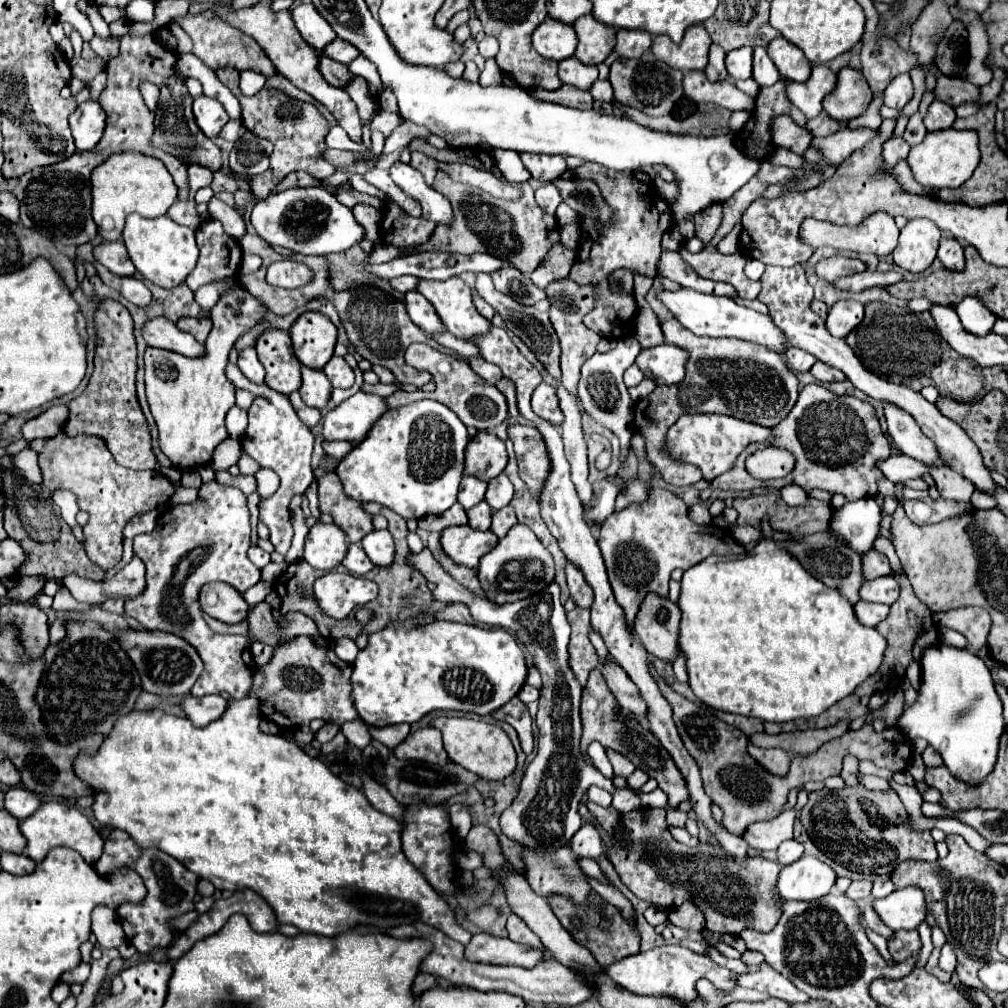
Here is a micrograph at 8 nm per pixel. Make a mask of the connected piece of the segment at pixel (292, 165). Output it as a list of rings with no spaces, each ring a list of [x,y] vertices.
[[[222,67],[220,71],[216,71],[216,75],[238,97],[240,107],[242,107],[244,127],[250,129],[252,133],[268,139],[274,145],[268,171],[252,177],[252,181],[250,181],[250,189],[258,199],[264,199],[268,193],[272,193],[272,189],[292,171],[306,171],[318,181],[334,175],[336,169],[322,157],[326,151],[324,139],[330,131],[330,123],[322,117],[322,113],[314,105],[302,103],[294,97],[284,95],[278,89],[266,89],[266,87],[260,89],[256,95],[246,97],[238,89],[238,71],[234,67]]]

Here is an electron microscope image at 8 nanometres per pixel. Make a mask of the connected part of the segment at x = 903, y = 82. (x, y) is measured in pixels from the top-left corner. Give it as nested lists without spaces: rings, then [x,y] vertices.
[[[898,75],[890,81],[890,85],[884,91],[884,105],[892,109],[902,109],[912,99],[912,81],[910,75]]]

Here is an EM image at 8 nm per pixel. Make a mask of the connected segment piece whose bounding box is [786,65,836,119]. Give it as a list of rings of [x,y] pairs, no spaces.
[[[816,65],[812,75],[804,83],[788,83],[786,95],[788,99],[808,117],[816,117],[822,111],[822,99],[830,93],[836,85],[836,73],[824,65]]]

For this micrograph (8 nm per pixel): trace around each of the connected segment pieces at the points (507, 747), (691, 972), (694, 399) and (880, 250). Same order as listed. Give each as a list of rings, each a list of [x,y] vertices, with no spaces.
[[[440,717],[432,725],[442,731],[444,749],[446,749],[448,757],[454,763],[462,765],[464,769],[478,775],[480,779],[502,781],[514,773],[516,751],[512,747],[510,737],[498,725],[490,725],[484,721],[472,721],[472,719],[464,719],[464,717],[460,717],[460,719],[458,717]]]
[[[662,945],[632,957],[626,957],[622,961],[616,961],[608,967],[602,967],[602,973],[616,985],[636,993],[636,995],[670,995],[680,1001],[692,1001],[696,999],[696,989],[694,983],[698,979],[708,979],[716,987],[728,991],[736,987],[736,973],[728,971],[720,965],[716,965],[708,955],[698,955],[692,949],[678,947],[678,945]]]
[[[664,321],[662,331],[668,343],[680,345],[690,353],[690,361],[686,365],[684,381],[677,385],[656,386],[652,395],[634,405],[634,425],[644,439],[660,441],[684,411],[726,413],[762,427],[774,427],[798,401],[800,381],[784,365],[784,359],[778,353],[742,339],[698,337],[678,321]]]
[[[882,211],[876,215],[870,215],[860,227],[836,227],[832,223],[820,223],[814,219],[806,219],[802,223],[800,237],[806,243],[812,243],[812,247],[834,247],[838,251],[850,251],[850,253],[874,253],[874,255],[890,255],[898,243],[898,227],[894,223],[894,217],[884,215]]]

